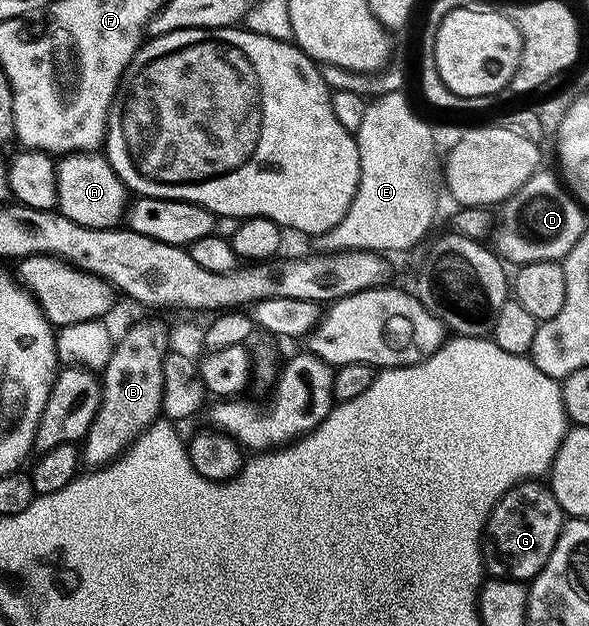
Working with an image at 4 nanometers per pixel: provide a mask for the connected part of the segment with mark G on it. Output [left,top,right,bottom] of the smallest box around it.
[482,478,566,582]

